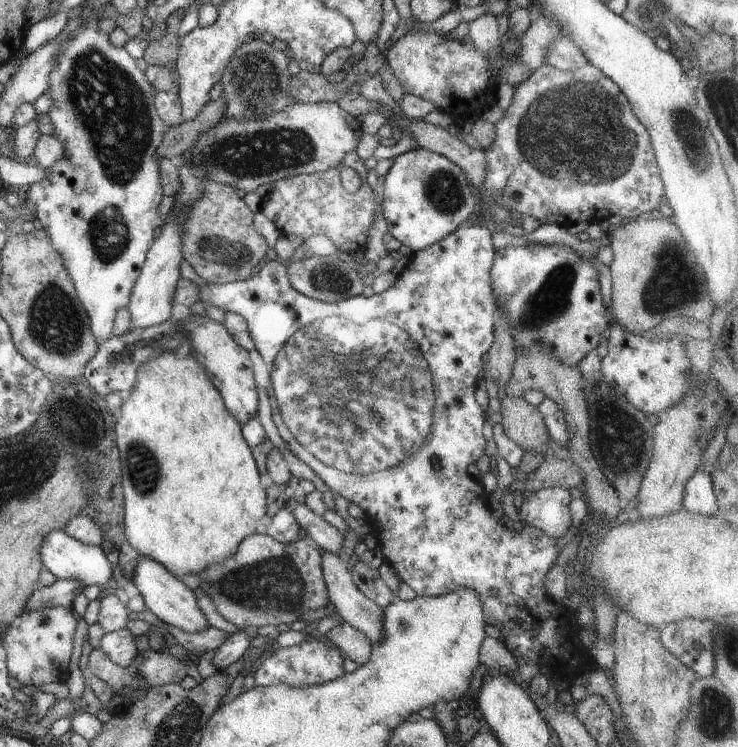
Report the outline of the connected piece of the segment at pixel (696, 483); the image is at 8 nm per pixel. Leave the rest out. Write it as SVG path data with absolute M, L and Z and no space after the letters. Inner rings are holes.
M699 470L687 480L683 488L682 507L687 512L703 516L718 514L718 506L709 471Z

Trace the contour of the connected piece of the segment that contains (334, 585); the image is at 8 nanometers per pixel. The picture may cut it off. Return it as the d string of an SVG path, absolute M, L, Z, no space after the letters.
M322 549L319 552L321 552L319 558L321 558L321 570L324 584L327 588L327 596L329 596L329 604L334 607L334 610L339 614L343 623L347 623L349 626L353 626L355 630L359 630L371 642L371 646L379 644L383 640L383 624L381 624L383 609L379 608L375 602L371 602L371 600L365 598L357 590L357 586L351 580L351 574L349 574L345 561L337 555L331 554L331 552L325 552Z

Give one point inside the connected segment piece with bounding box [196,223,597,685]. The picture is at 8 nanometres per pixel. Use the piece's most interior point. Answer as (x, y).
(401, 457)

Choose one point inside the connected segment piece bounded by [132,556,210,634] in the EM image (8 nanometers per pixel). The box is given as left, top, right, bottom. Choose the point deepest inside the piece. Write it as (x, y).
(172, 602)

